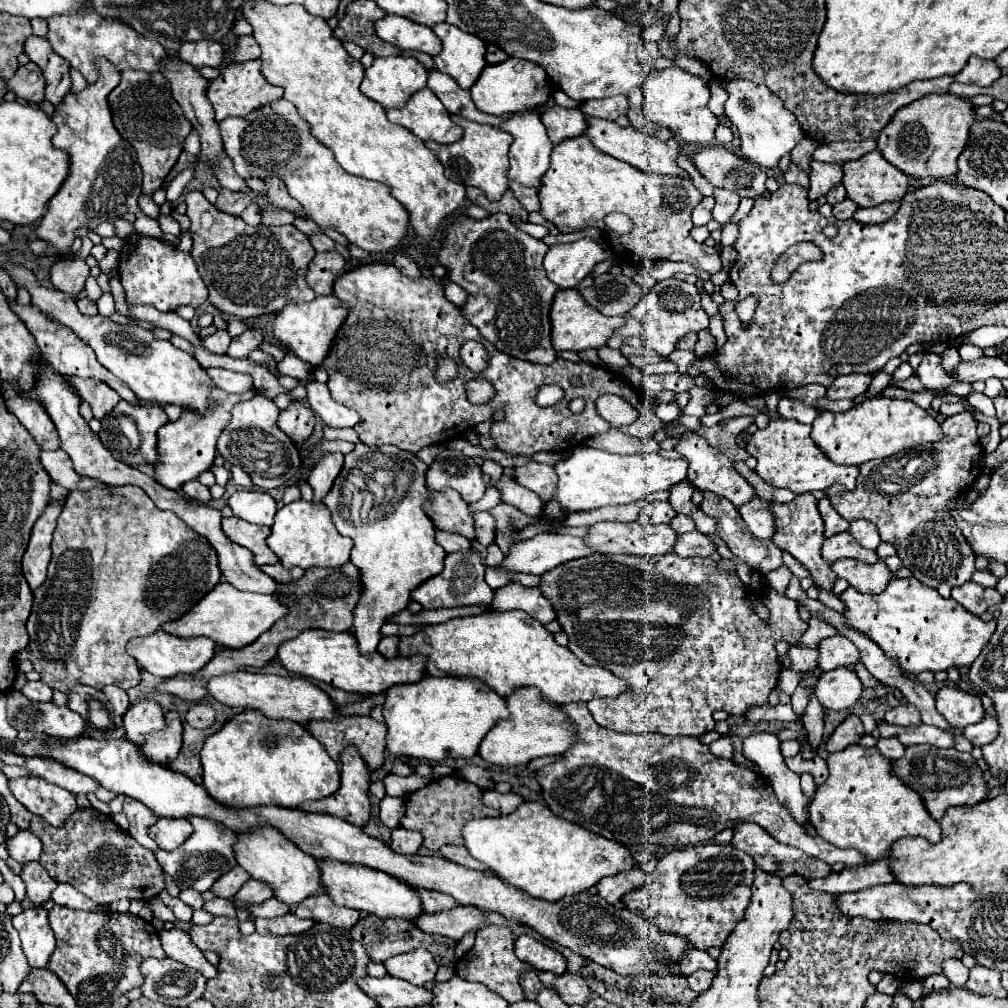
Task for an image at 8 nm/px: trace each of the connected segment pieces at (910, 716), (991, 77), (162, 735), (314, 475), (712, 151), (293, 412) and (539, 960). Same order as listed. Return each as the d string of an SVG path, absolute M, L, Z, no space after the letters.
M906 703L906 705L898 705L898 707L890 709L886 713L884 721L892 723L892 725L920 725L920 713L914 705Z
M970 57L966 67L956 75L958 83L974 83L980 87L992 85L1000 77L1000 69L994 61L986 61L980 57Z
M176 711L166 713L166 727L152 737L146 737L138 751L156 765L168 765L176 759L182 747L182 721Z
M326 453L320 463L310 471L308 483L314 489L314 501L320 503L320 497L324 497L324 493L328 493L328 487L332 487L336 475L342 469L342 461L344 455L342 453Z
M702 147L694 155L694 165L710 185L730 189L740 197L754 199L766 191L766 171L726 147Z
M290 403L288 409L284 409L278 417L278 427L296 443L306 443L314 431L316 417L310 407L304 403Z
M520 935L514 943L516 957L534 965L538 971L552 971L552 973L566 973L566 959L552 947L536 941L530 935Z

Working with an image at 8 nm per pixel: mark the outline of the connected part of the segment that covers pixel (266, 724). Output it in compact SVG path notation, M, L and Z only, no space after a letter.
M244 711L234 715L226 725L210 735L204 741L200 751L202 769L204 769L204 787L206 791L216 797L216 801L228 807L258 807L258 805L278 805L278 807L298 807L304 801L316 801L330 797L340 785L340 773L334 759L326 753L326 749L312 739L312 735L298 723L292 721L276 721L266 719L258 711Z

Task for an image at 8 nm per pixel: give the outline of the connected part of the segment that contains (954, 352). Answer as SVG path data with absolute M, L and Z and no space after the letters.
M948 347L948 349L942 353L942 367L944 367L946 371L952 371L958 363L960 363L958 349L956 349L956 347Z

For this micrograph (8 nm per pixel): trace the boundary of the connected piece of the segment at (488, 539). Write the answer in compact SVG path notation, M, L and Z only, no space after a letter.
M488 511L474 513L474 531L476 531L476 541L482 547L488 547L494 543L494 517Z

